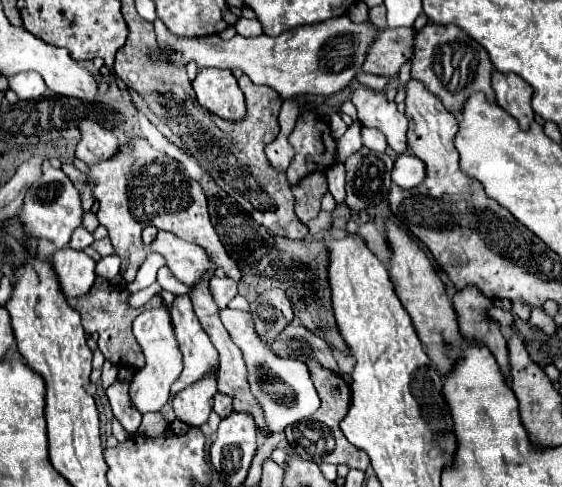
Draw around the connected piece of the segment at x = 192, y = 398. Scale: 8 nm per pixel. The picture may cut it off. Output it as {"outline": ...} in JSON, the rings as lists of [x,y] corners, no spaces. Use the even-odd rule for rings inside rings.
{"outline":[[[213,373],[205,375],[205,379],[189,385],[187,389],[179,391],[171,401],[177,419],[191,427],[207,423],[215,393],[217,393],[217,379]]]}

